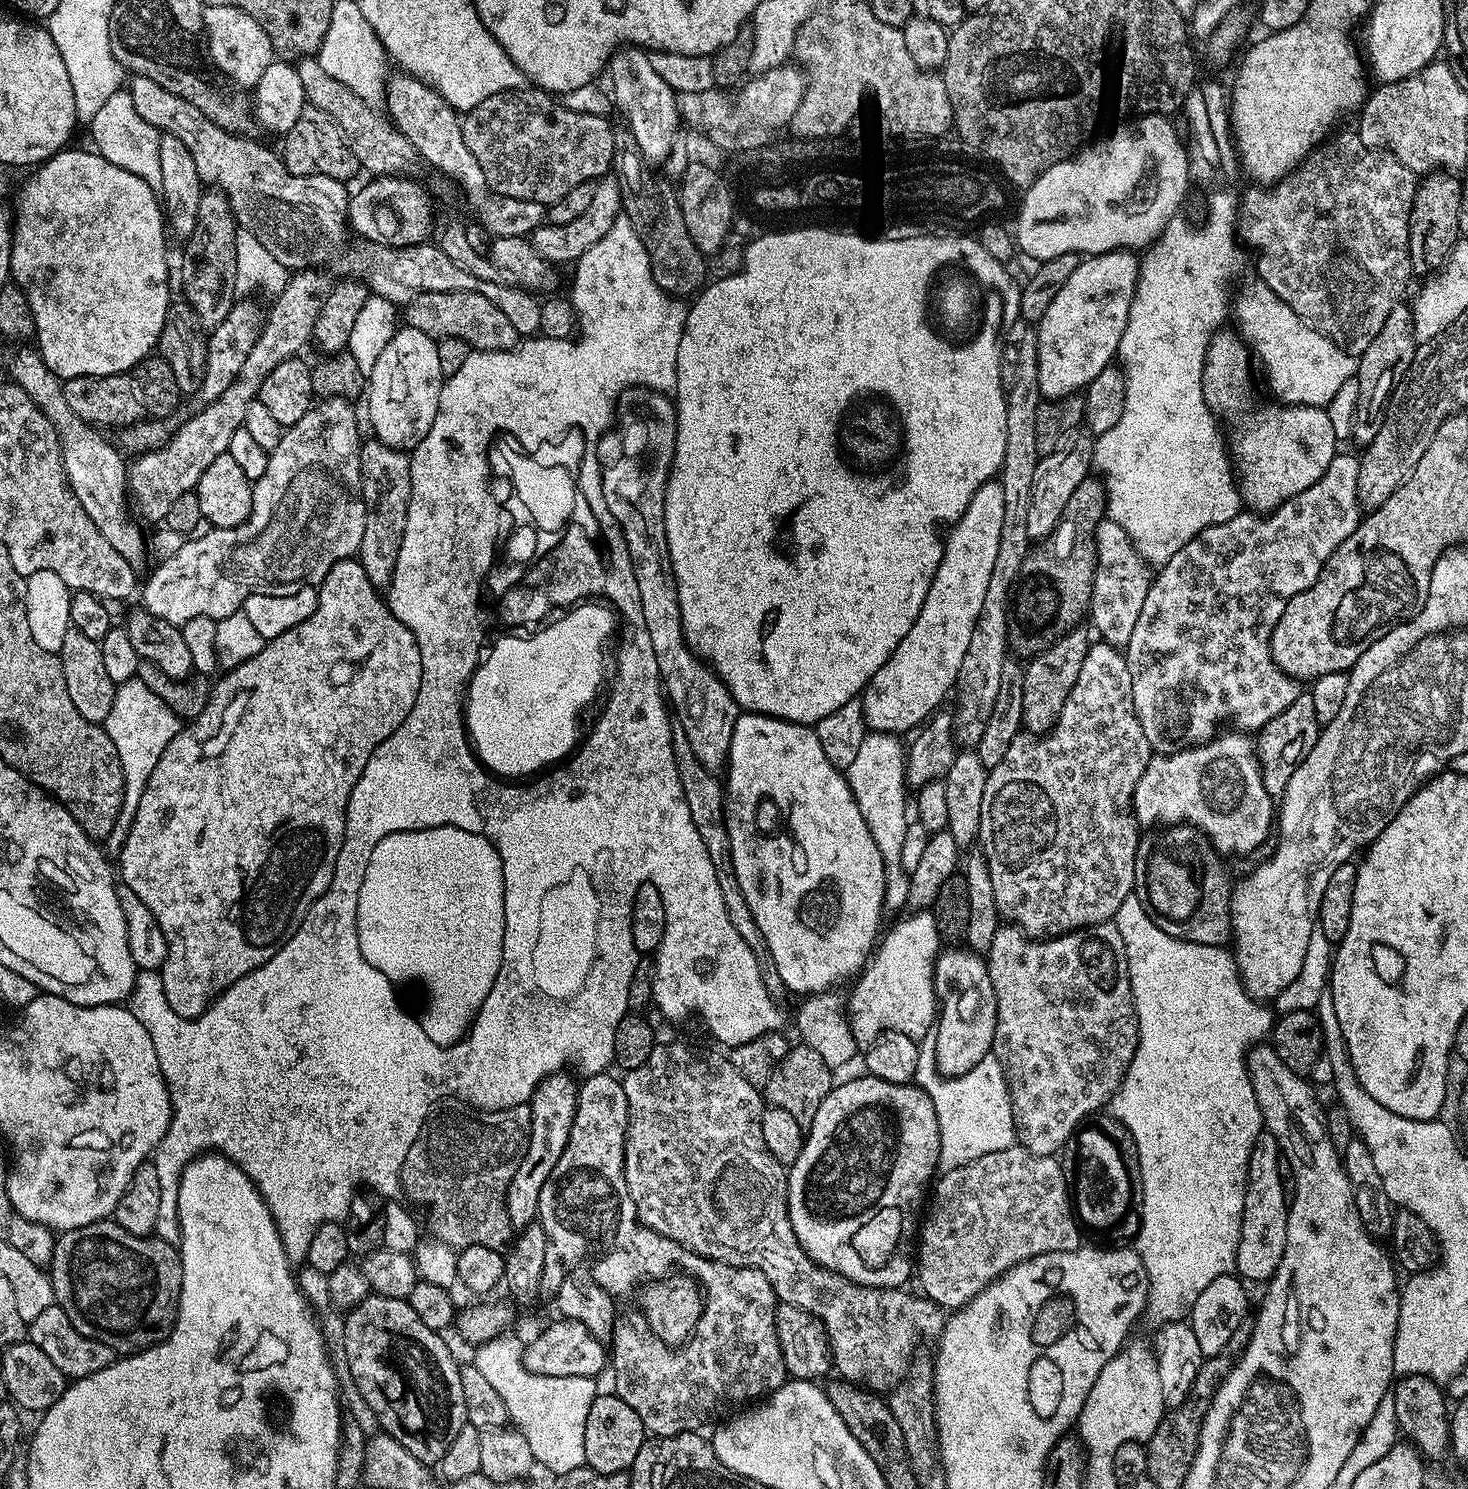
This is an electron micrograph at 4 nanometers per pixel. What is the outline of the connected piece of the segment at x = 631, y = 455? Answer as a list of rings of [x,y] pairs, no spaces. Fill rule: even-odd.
[[[633,386],[621,392],[614,420],[615,423],[596,441],[602,498],[606,498],[610,514],[619,522],[622,534],[626,538],[626,546],[630,550],[630,562],[634,566],[634,578],[638,582],[638,598],[642,602],[642,618],[646,618],[646,631],[649,632],[650,643],[654,646],[654,658],[658,658],[660,683],[667,703],[674,709],[674,716],[676,712],[675,719],[682,726],[682,730],[686,730],[686,742],[690,742],[694,758],[698,758],[698,762],[702,762],[702,766],[706,766],[708,772],[720,774],[725,771],[728,763],[730,738],[734,734],[738,715],[736,700],[711,667],[692,651],[687,638],[684,637],[676,579],[672,573],[666,542],[664,499],[676,449],[676,405],[665,393]]]

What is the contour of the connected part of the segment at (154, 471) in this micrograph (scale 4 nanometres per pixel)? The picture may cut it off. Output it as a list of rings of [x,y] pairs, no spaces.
[[[293,271],[289,275],[286,287],[275,293],[273,300],[276,301],[273,302],[272,309],[269,312],[267,310],[263,317],[260,337],[254,342],[246,362],[242,362],[241,368],[238,369],[238,378],[234,378],[234,382],[230,382],[230,386],[226,386],[226,390],[222,394],[218,394],[218,398],[214,398],[214,402],[204,404],[201,412],[194,413],[177,432],[175,429],[159,448],[154,448],[151,452],[139,453],[133,459],[136,461],[128,464],[128,491],[135,511],[137,508],[148,520],[167,521],[170,506],[174,506],[174,502],[177,498],[182,498],[182,494],[193,491],[197,482],[202,478],[202,474],[206,474],[206,466],[210,466],[210,462],[214,462],[214,458],[218,458],[223,452],[228,451],[234,430],[244,426],[246,409],[250,406],[250,402],[254,402],[259,397],[262,382],[266,382],[270,370],[274,370],[274,366],[278,366],[278,362],[299,357],[303,353],[300,351],[306,346],[309,347],[314,322],[318,322],[318,314],[324,305],[324,298],[330,291],[330,280],[327,280],[320,272],[323,271]]]

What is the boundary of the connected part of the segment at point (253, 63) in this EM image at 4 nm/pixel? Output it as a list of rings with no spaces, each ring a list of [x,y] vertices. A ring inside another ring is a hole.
[[[207,6],[204,9],[204,32],[208,35],[208,52],[216,69],[226,74],[236,87],[255,89],[262,74],[266,74],[266,66],[270,66],[274,59],[266,30],[262,30],[250,14],[234,6]]]

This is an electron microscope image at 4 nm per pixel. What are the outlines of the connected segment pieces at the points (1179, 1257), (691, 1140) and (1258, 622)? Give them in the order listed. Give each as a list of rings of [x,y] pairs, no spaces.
[[[1133,894],[1118,906],[1114,917],[1118,934],[1122,934],[1122,942],[1126,950],[1128,977],[1132,987],[1132,1005],[1136,1008],[1136,1053],[1120,1083],[1120,1089],[1112,1095],[1110,1115],[1119,1122],[1121,1129],[1132,1135],[1131,1147],[1138,1169],[1138,1187],[1140,1190],[1140,1218],[1138,1233],[1140,1241],[1134,1244],[1134,1251],[1142,1258],[1142,1266],[1146,1266],[1148,1279],[1147,1319],[1152,1319],[1156,1326],[1169,1324],[1172,1321],[1183,1321],[1198,1302],[1198,1294],[1214,1282],[1214,1278],[1236,1272],[1236,1247],[1239,1244],[1240,1219],[1243,1212],[1243,1198],[1247,1190],[1247,1166],[1250,1162],[1251,1150],[1255,1140],[1264,1128],[1264,1119],[1258,1110],[1258,1098],[1254,1098],[1254,1086],[1248,1073],[1248,1050],[1257,1042],[1263,1041],[1267,1033],[1267,1025],[1262,1020],[1269,1018],[1269,1008],[1265,1003],[1254,999],[1244,991],[1244,983],[1240,981],[1240,971],[1236,969],[1236,957],[1227,947],[1206,946],[1195,944],[1189,940],[1179,940],[1163,932],[1152,921],[1148,909],[1139,895]]]
[[[657,1043],[653,1052],[643,1062],[642,1066],[632,1071],[625,1071],[622,1083],[626,1090],[626,1102],[628,1103],[628,1133],[624,1139],[624,1173],[626,1174],[626,1186],[630,1198],[636,1204],[636,1214],[641,1224],[646,1228],[664,1236],[667,1240],[679,1244],[681,1249],[697,1252],[700,1256],[709,1256],[712,1260],[720,1260],[721,1265],[729,1268],[756,1268],[770,1282],[770,1286],[776,1292],[779,1303],[798,1306],[798,1310],[815,1316],[824,1325],[826,1339],[830,1345],[830,1358],[834,1368],[840,1371],[843,1379],[852,1382],[857,1378],[856,1372],[864,1380],[872,1380],[880,1372],[880,1340],[897,1340],[900,1344],[908,1344],[912,1340],[912,1332],[921,1332],[924,1336],[939,1337],[944,1328],[946,1319],[945,1309],[939,1308],[933,1300],[923,1295],[911,1296],[904,1288],[867,1288],[861,1284],[850,1282],[842,1278],[842,1274],[826,1270],[818,1266],[805,1254],[798,1238],[794,1234],[794,1226],[790,1226],[788,1217],[788,1178],[785,1165],[778,1164],[775,1158],[766,1150],[766,1142],[762,1138],[762,1114],[766,1104],[762,1099],[761,1089],[756,1088],[732,1065],[727,1055],[719,1056],[716,1052],[699,1052],[696,1048],[687,1048],[684,1044]]]
[[[1338,454],[1330,462],[1326,474],[1322,474],[1322,478],[1314,482],[1314,486],[1302,490],[1302,494],[1280,504],[1275,512],[1257,514],[1251,510],[1241,510],[1234,518],[1230,518],[1230,522],[1203,528],[1193,540],[1182,546],[1182,550],[1178,550],[1178,554],[1174,554],[1174,558],[1170,558],[1170,562],[1159,565],[1146,594],[1146,602],[1142,602],[1142,610],[1138,613],[1138,623],[1134,625],[1134,630],[1130,633],[1130,642],[1126,646],[1134,710],[1138,714],[1138,722],[1142,722],[1142,734],[1146,734],[1146,742],[1151,746],[1153,753],[1181,752],[1183,748],[1190,748],[1194,744],[1203,744],[1217,735],[1216,724],[1222,723],[1223,720],[1233,720],[1236,723],[1233,725],[1240,730],[1259,730],[1266,726],[1266,722],[1270,722],[1270,718],[1282,714],[1282,710],[1286,710],[1286,706],[1290,706],[1290,702],[1294,702],[1294,698],[1300,696],[1301,685],[1286,675],[1274,662],[1272,631],[1274,626],[1278,626],[1278,618],[1282,618],[1282,610],[1286,610],[1290,598],[1302,594],[1302,590],[1313,584],[1323,570],[1324,563],[1334,554],[1334,550],[1338,550],[1338,546],[1342,546],[1342,542],[1346,542],[1346,538],[1350,538],[1350,534],[1354,534],[1354,530],[1360,524],[1362,509],[1358,499],[1359,469],[1360,461],[1355,455],[1352,457]]]

